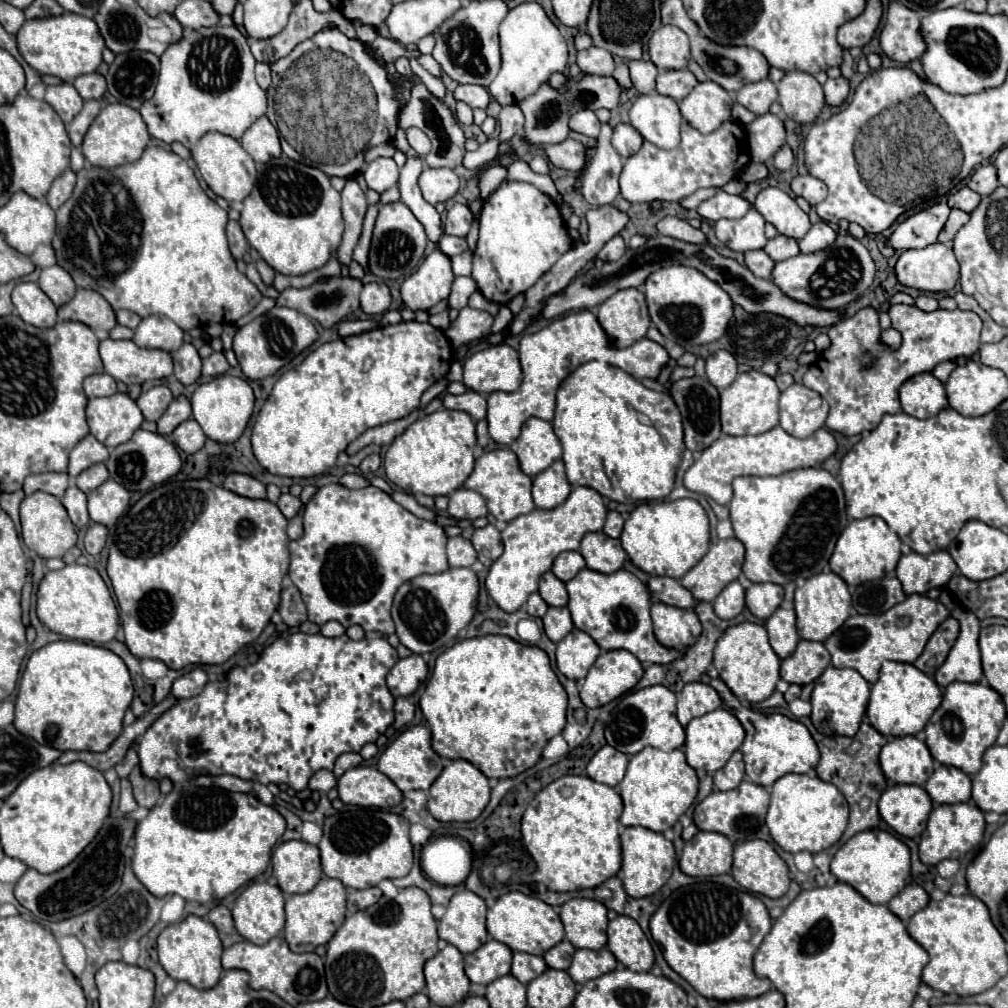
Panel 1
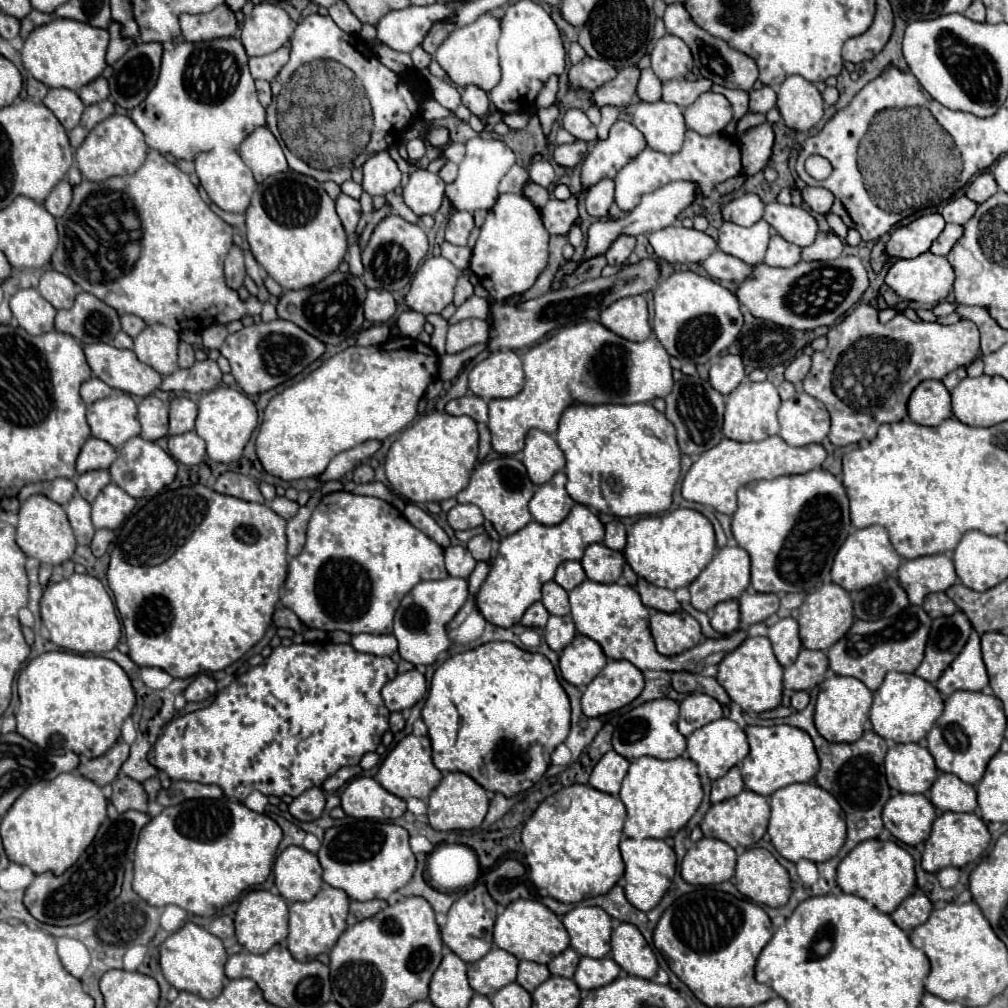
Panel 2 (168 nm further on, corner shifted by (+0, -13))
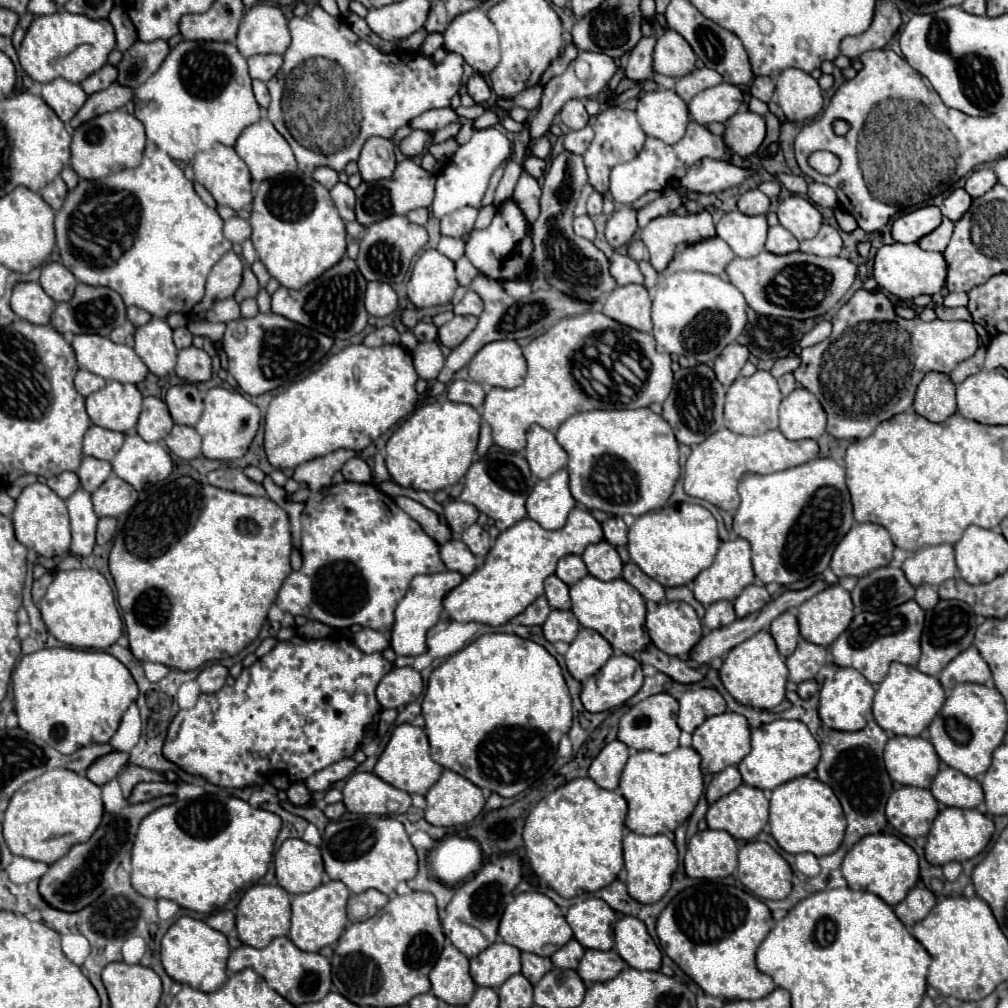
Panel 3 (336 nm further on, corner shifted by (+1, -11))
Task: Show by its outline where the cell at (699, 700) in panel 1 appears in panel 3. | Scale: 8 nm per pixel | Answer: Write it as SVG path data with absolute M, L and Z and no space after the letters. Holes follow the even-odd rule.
M698 686L682 694L678 726L684 732L694 732L706 718L722 714L726 710L726 702L722 694L708 686Z

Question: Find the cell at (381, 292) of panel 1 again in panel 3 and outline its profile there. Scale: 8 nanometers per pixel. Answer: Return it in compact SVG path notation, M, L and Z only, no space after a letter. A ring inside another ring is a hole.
M368 282L366 290L366 310L372 316L388 316L396 310L398 296L394 288L386 282Z

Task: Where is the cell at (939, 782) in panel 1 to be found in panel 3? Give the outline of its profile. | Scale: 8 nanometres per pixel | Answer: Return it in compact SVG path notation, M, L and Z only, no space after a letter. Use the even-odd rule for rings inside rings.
M942 768L934 778L930 792L944 806L956 808L976 808L984 800L980 782L954 768Z

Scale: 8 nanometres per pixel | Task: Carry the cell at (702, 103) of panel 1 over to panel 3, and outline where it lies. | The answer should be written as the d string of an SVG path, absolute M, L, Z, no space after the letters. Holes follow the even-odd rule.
M722 82L714 88L696 94L688 102L688 110L698 124L708 126L712 122L726 122L730 116L734 116L742 106L742 100L744 94L738 86L730 82Z

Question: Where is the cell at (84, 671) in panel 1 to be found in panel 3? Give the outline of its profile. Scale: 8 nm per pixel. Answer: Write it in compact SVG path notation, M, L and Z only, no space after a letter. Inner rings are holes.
M44 648L22 656L12 672L12 688L18 726L62 754L108 742L118 730L122 714L138 696L130 670L118 658L76 648Z

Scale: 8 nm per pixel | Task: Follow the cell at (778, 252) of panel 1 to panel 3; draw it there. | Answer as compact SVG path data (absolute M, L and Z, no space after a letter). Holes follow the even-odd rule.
M772 226L768 228L768 240L766 240L766 250L774 254L788 254L798 250L800 242L794 238L792 232L788 232L784 226Z

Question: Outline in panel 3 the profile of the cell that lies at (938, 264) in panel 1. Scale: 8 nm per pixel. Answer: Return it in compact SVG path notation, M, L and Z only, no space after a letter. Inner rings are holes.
M884 244L874 258L874 278L880 288L902 298L912 300L920 294L936 294L946 282L946 262L940 252L926 252L918 244Z

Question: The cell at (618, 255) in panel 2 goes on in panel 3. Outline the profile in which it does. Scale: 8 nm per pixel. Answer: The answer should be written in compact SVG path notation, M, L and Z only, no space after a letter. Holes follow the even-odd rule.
M622 206L620 210L616 210L616 212L610 216L610 220L608 220L608 224L606 224L606 238L608 238L608 242L612 244L612 248L624 246L624 244L634 236L634 232L638 230L636 214L638 214L636 208Z

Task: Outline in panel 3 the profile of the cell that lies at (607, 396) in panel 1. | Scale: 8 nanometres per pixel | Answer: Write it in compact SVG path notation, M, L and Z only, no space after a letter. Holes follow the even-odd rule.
M650 408L574 414L558 428L556 440L568 454L570 492L588 510L642 516L666 504L680 476L674 432Z

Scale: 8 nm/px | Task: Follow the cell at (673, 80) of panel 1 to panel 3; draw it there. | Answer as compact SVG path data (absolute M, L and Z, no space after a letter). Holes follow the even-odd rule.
M696 68L694 72L682 76L676 80L676 92L678 96L682 96L682 100L690 102L698 92L706 90L706 88L712 88L716 84L720 84L724 78L712 70L712 68Z

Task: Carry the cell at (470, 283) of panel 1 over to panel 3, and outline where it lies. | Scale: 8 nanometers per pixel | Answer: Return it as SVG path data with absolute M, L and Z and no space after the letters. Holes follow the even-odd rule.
M460 256L456 260L456 280L460 286L470 286L470 282L478 276L480 272L470 264L470 260L466 256Z

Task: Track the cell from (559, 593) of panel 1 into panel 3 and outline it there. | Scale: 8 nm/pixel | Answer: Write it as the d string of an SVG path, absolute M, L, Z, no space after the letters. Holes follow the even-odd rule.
M548 576L544 580L544 588L546 588L546 598L550 602L552 608L558 610L570 610L570 596L568 596L568 586L556 576Z

